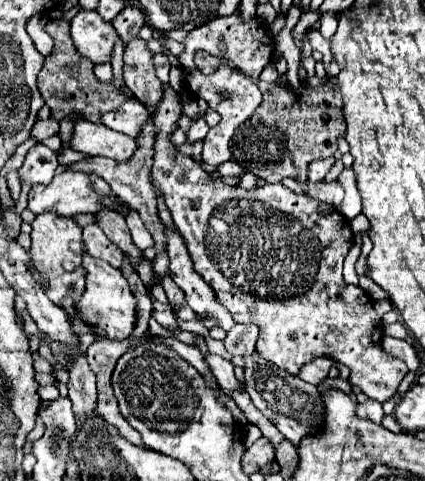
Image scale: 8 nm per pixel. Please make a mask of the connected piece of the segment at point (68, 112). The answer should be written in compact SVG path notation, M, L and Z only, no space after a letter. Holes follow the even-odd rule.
M62 19L48 21L46 31L54 39L54 49L48 57L44 57L44 65L38 73L38 89L56 121L72 119L72 123L76 123L80 119L86 119L96 123L104 113L120 107L126 99L132 97L126 85L114 87L112 81L102 83L96 79L92 71L94 69L92 61L88 61L86 57L80 57L80 53L76 53L76 45L72 45L72 39L68 33L68 21L62 21ZM76 113L80 115L76 117Z

